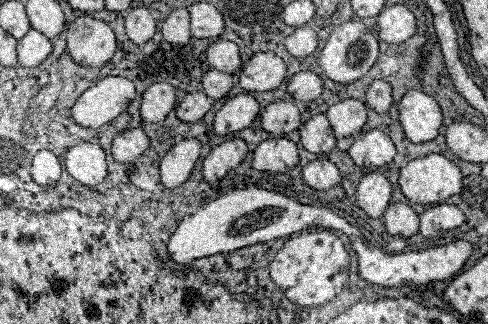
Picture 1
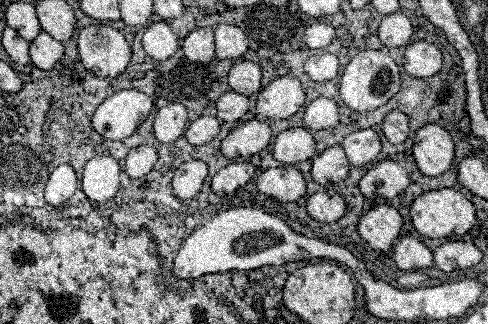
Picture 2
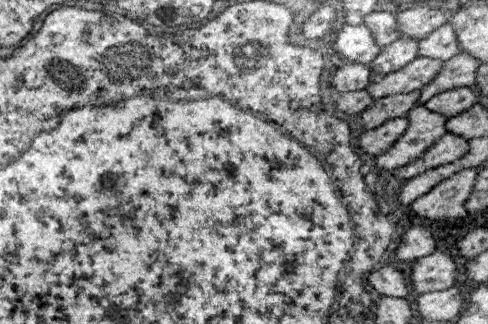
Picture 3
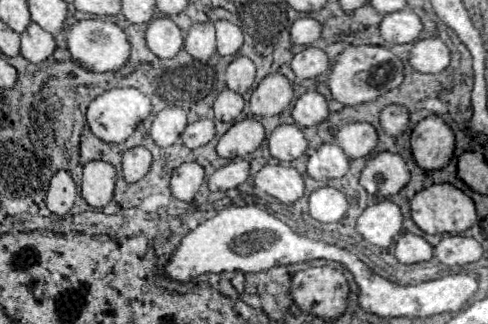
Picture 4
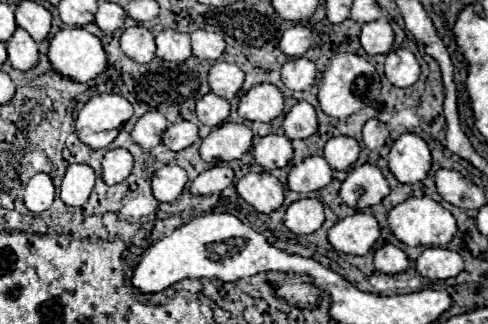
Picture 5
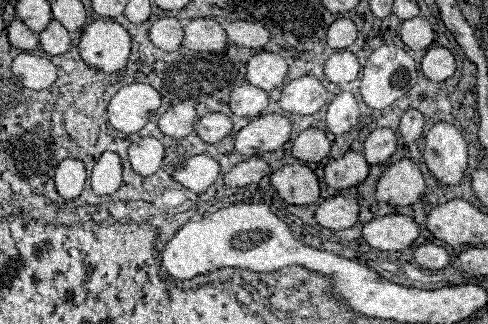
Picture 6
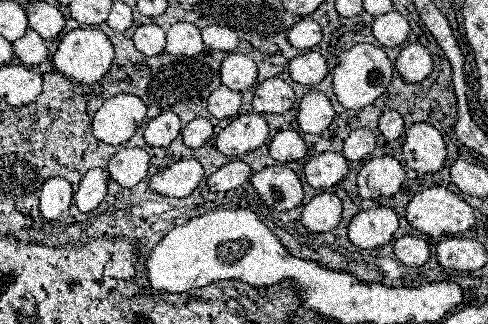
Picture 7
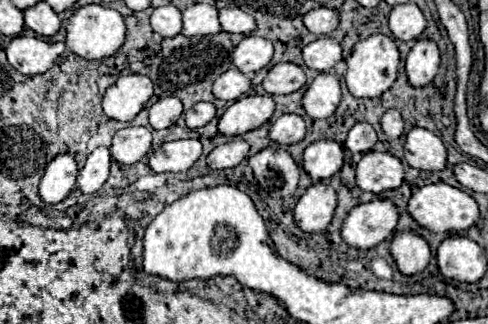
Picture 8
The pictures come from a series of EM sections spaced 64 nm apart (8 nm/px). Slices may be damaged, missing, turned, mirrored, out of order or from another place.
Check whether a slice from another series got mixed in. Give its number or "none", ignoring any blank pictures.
3

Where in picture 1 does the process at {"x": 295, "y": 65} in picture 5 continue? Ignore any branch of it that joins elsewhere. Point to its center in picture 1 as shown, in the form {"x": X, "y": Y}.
{"x": 303, "y": 43}

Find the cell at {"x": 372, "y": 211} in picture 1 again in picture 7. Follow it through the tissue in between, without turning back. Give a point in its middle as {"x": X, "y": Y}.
{"x": 374, "y": 228}

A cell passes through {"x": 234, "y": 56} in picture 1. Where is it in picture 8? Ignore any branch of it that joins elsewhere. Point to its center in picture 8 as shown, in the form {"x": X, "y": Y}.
{"x": 253, "y": 54}

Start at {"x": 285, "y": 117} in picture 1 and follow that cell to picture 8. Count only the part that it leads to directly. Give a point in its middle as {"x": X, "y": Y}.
{"x": 288, "y": 129}

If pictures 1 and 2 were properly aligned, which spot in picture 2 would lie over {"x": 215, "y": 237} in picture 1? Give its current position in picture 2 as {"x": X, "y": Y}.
{"x": 227, "y": 253}

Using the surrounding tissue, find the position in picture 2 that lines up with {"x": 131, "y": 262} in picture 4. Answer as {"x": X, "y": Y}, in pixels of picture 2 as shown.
{"x": 126, "y": 262}

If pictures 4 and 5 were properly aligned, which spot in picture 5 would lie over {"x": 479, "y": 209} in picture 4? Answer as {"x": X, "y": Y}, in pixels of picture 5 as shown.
{"x": 461, "y": 221}

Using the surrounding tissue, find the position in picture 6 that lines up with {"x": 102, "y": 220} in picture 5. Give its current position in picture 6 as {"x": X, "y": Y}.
{"x": 139, "y": 208}

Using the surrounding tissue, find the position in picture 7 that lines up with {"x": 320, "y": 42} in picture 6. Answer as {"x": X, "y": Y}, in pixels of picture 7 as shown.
{"x": 287, "y": 45}

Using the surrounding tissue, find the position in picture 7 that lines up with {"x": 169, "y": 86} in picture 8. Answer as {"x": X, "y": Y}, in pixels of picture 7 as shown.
{"x": 160, "y": 104}

